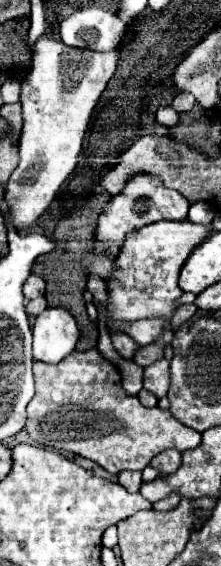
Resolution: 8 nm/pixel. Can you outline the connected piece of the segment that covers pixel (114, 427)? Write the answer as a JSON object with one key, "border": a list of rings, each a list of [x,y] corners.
{"border":[[[92,348],[86,352],[72,352],[58,364],[34,362],[34,382],[36,394],[28,404],[28,420],[26,432],[40,444],[54,450],[68,450],[78,456],[84,456],[96,464],[100,464],[110,474],[118,474],[122,470],[144,470],[150,460],[168,450],[176,448],[178,452],[194,450],[196,444],[202,442],[202,434],[178,422],[168,410],[144,408],[136,396],[128,396],[120,384],[120,372],[114,364],[110,364],[102,354]]]}

